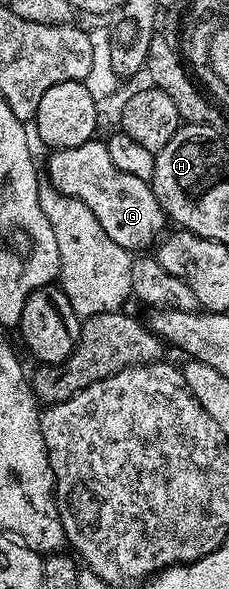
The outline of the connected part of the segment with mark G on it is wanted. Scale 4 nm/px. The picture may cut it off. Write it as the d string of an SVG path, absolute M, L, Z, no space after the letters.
M94 139L74 149L58 149L49 156L47 179L51 186L61 195L76 197L85 203L109 238L125 251L146 250L143 248L154 244L153 235L164 232L167 218L153 195L152 186L135 175L120 172L112 162L104 140Z

